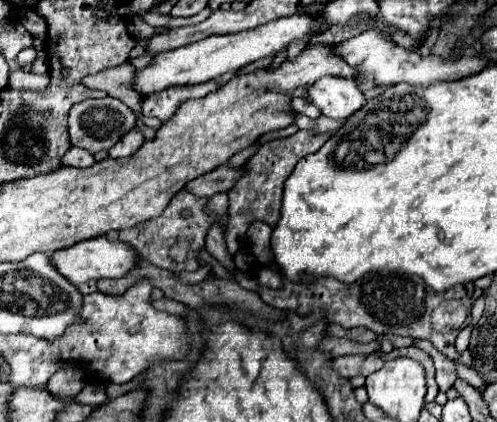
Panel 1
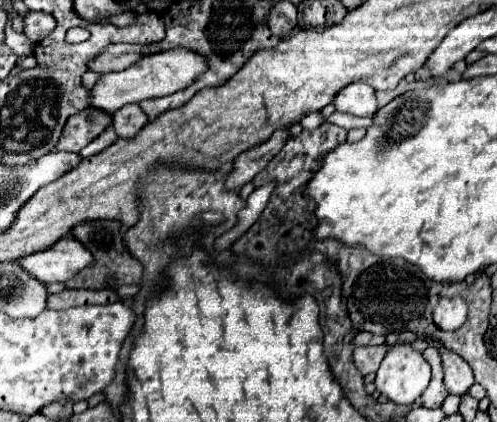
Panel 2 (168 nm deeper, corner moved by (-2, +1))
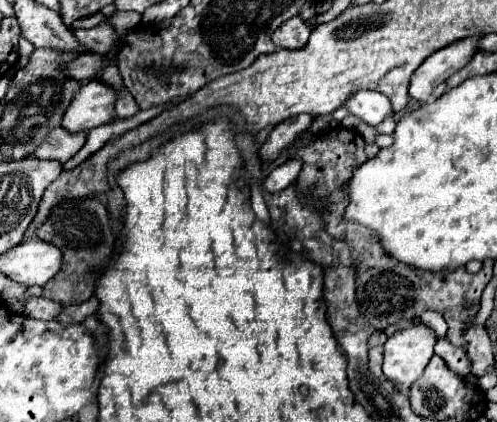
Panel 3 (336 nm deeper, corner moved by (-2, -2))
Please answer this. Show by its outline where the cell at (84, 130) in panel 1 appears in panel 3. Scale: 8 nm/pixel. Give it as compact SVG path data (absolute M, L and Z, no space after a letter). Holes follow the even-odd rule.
M57 127L47 133L47 137L39 143L39 147L31 153L31 157L53 159L53 161L65 163L83 147L83 143L85 143L85 133L83 135L67 135L67 131Z

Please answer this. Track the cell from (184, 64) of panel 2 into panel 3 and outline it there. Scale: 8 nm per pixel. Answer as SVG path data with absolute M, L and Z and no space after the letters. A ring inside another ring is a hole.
M89 81L83 85L75 99L69 103L61 127L67 133L81 133L93 127L105 125L115 115L115 95L111 95L111 87L103 87L103 83Z

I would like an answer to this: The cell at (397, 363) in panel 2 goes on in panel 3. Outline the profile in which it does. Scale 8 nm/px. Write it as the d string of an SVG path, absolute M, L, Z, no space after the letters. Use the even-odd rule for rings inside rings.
M423 323L399 329L385 343L383 375L399 391L409 391L411 383L423 375L423 369L433 357L435 343L435 331Z

